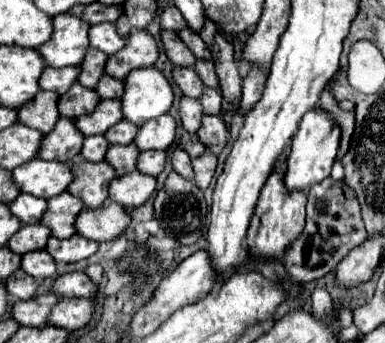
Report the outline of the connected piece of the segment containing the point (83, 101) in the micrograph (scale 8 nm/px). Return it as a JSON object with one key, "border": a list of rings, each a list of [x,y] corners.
{"border":[[[74,83],[64,95],[60,95],[58,113],[60,117],[76,119],[80,115],[88,115],[90,111],[94,111],[98,101],[100,97],[96,95],[94,89],[86,89],[86,87],[80,87],[80,83]]]}

